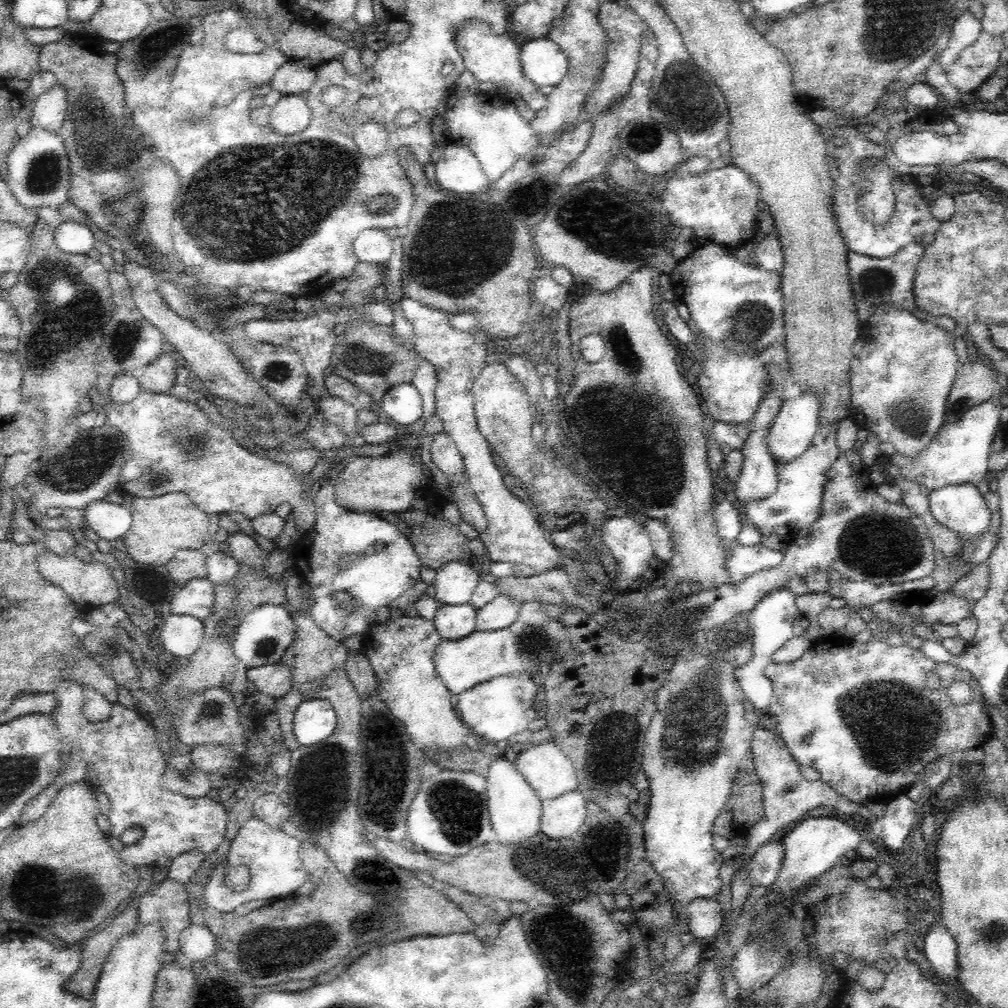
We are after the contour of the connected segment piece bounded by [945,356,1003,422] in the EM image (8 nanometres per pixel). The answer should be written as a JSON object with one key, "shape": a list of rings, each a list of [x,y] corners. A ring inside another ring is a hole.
{"shape":[[[982,356],[962,364],[945,404],[945,422],[958,420],[966,410],[1002,391],[998,372]]]}

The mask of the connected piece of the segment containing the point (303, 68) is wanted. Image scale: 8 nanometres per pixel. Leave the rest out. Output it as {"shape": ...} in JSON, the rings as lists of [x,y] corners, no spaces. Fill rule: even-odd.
{"shape":[[[305,60],[286,61],[276,72],[271,87],[282,95],[308,92],[318,78],[320,66],[306,64]]]}

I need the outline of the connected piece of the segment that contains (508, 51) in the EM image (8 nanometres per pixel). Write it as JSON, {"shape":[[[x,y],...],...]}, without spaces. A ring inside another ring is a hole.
{"shape":[[[480,20],[465,21],[457,33],[456,43],[462,55],[466,71],[470,72],[478,84],[480,82],[506,82],[506,88],[516,88],[516,93],[522,96],[522,100],[529,106],[529,111],[538,112],[547,103],[547,96],[540,94],[538,88],[524,75],[520,65],[520,48],[512,40],[510,34],[496,34],[488,23]]]}

